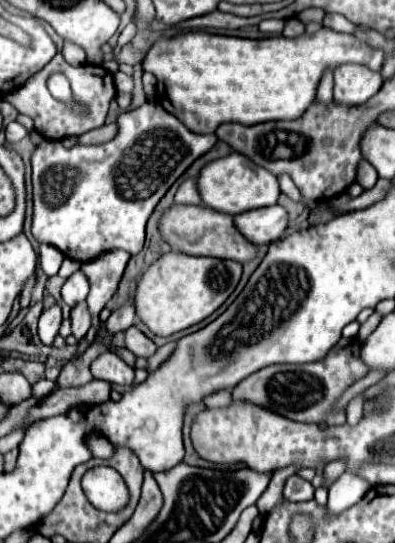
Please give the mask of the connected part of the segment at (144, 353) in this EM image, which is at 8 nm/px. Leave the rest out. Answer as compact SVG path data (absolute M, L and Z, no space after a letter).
M131 326L131 328L125 330L125 346L135 356L141 356L141 358L149 358L157 350L157 346L135 326Z

